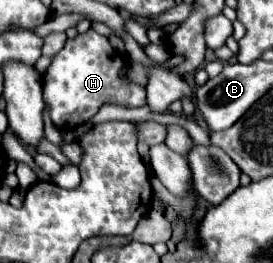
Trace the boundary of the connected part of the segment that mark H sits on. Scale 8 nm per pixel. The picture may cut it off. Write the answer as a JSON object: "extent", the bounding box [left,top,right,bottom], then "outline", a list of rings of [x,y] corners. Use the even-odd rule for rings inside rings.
{"extent":[44,28,146,128],"outline":[[[91,28],[86,34],[78,34],[72,40],[66,40],[64,48],[52,58],[46,74],[44,74],[44,96],[50,104],[50,118],[58,128],[72,128],[82,122],[88,122],[104,104],[117,104],[125,108],[146,106],[146,88],[140,84],[127,82],[122,78],[126,68],[126,56],[118,54],[106,36],[94,32]]]}

